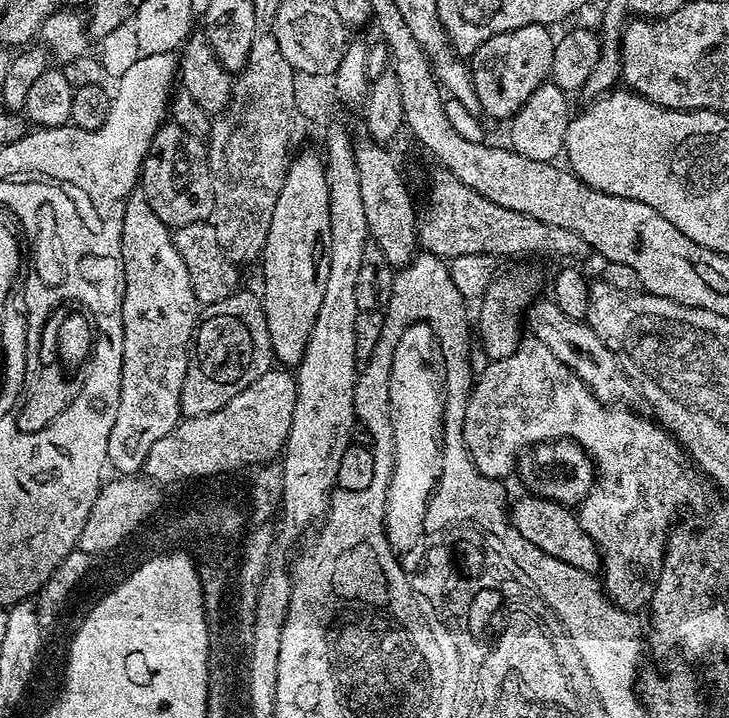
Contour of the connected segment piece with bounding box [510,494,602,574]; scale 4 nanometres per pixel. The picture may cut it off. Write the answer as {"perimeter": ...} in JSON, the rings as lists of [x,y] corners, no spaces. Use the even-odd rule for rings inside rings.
{"perimeter":[[[524,494],[510,508],[510,524],[517,528],[525,545],[538,546],[546,554],[589,574],[601,571],[600,552],[595,542],[580,525],[580,517],[571,507],[544,500],[541,496]]]}

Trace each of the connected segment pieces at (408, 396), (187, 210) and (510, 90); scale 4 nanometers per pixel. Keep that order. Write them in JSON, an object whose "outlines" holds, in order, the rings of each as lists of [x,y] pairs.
{"outlines":[[[[410,324],[394,350],[390,370],[389,410],[393,426],[392,473],[384,499],[384,533],[393,552],[412,552],[424,536],[424,511],[429,511],[430,501],[437,484],[443,462],[443,412],[444,393],[436,372],[431,368],[432,343],[436,340],[437,329],[431,324]]],[[[171,122],[160,125],[150,142],[150,150],[140,170],[139,187],[142,189],[146,202],[150,202],[150,210],[162,218],[162,222],[175,230],[186,225],[205,223],[213,210],[213,184],[209,170],[207,145],[196,136],[182,130],[182,126]]],[[[542,24],[522,26],[506,34],[494,34],[470,58],[474,94],[478,94],[480,112],[492,120],[511,121],[517,110],[552,75],[556,40]]]]}

